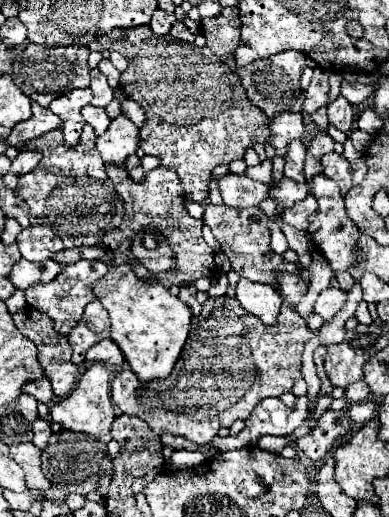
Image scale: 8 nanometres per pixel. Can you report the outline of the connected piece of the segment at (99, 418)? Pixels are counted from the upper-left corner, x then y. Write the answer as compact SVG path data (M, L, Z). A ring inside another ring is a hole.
M93 364L83 372L83 376L77 382L77 388L65 396L61 402L51 406L51 420L61 424L65 430L71 432L85 432L95 438L101 438L109 434L111 422L115 420L115 406L109 392L109 370L101 364Z

